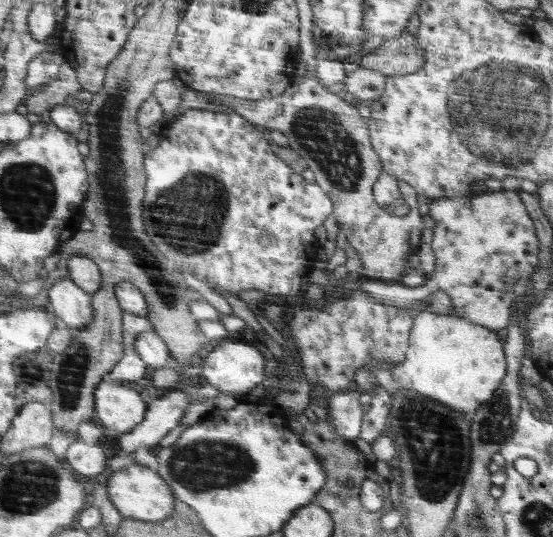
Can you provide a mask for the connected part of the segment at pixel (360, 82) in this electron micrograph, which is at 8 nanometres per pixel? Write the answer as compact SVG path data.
M360 66L353 72L347 73L343 82L345 90L353 94L355 101L376 101L383 94L386 76L377 70Z

